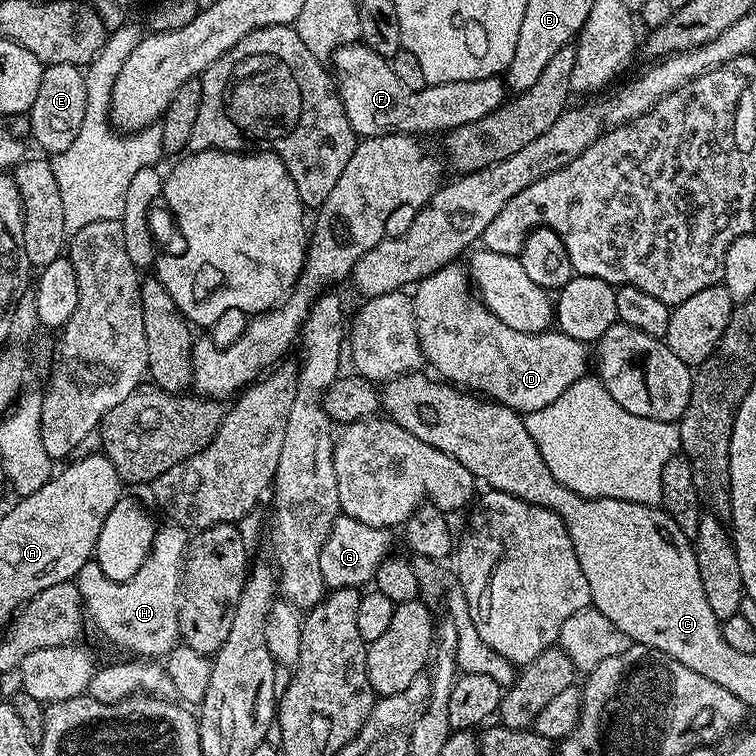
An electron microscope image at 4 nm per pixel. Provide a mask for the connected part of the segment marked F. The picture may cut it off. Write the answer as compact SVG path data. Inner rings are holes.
M363 42L347 44L332 53L330 68L346 118L360 138L385 136L391 132L447 134L458 126L486 118L486 114L499 108L506 100L506 84L500 76L470 82L425 84L422 90L410 90L410 86L402 86L402 82L398 82L391 63L385 57L374 54L374 50L367 48Z

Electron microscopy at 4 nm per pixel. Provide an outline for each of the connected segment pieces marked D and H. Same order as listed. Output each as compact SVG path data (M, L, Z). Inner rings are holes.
M453 262L430 273L411 293L420 351L423 359L441 372L437 372L441 377L472 376L471 387L478 388L487 399L527 414L550 406L558 394L566 394L574 382L589 375L585 356L574 350L575 341L506 326L478 299L470 287L469 273L458 265Z
M166 524L157 531L152 552L132 579L111 580L96 562L82 566L80 571L86 612L92 615L97 630L110 643L140 656L167 657L180 640L182 581L190 536L179 524Z

